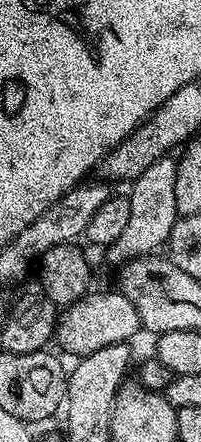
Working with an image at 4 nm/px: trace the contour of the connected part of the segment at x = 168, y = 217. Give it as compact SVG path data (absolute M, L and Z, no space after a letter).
M166 156L155 160L147 172L132 179L133 191L127 194L131 204L131 217L119 240L107 248L107 254L113 262L128 264L134 258L143 258L147 254L156 254L168 243L171 236L171 228L178 220L178 213L175 206L175 174L178 159L173 156Z

